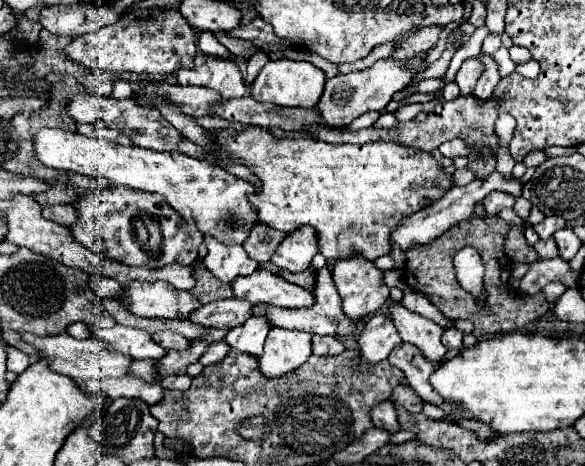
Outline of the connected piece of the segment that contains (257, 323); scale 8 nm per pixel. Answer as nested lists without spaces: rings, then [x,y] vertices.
[[[252,316],[252,320],[246,320],[246,324],[242,324],[240,328],[232,328],[232,332],[226,334],[226,342],[238,352],[260,356],[270,328],[272,324],[266,316]]]

